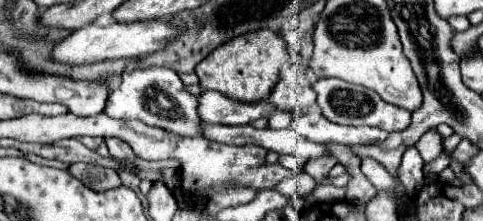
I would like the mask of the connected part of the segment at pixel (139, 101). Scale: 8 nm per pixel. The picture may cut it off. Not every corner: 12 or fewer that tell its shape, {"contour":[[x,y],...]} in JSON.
{"contour":[[173,69],[125,71],[103,113],[199,137]]}

